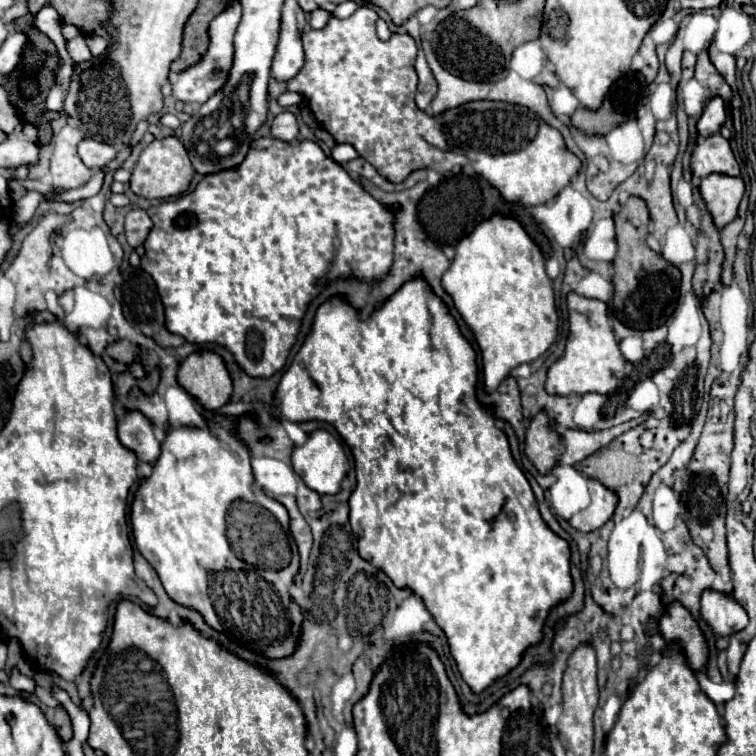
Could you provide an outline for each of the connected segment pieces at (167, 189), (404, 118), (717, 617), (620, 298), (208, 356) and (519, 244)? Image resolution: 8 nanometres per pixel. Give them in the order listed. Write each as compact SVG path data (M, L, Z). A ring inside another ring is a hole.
M174 136L154 140L150 146L146 146L132 170L132 180L130 188L134 194L144 196L148 200L158 200L158 198L170 198L170 196L180 196L188 190L190 180L194 176L190 158L182 146L182 142Z
M362 6L352 16L338 20L330 18L322 30L310 30L304 34L302 44L306 52L306 62L296 78L288 82L288 90L298 92L304 96L310 110L316 114L318 124L334 136L338 144L350 144L356 148L358 156L368 160L380 176L388 182L402 182L414 170L434 166L434 162L422 162L416 144L426 142L430 148L440 150L446 154L446 168L454 164L448 160L448 154L458 154L464 158L462 164L470 164L476 174L488 180L504 200L518 202L522 206L538 206L550 202L562 188L570 184L570 180L578 174L580 160L568 152L562 134L548 126L536 112L508 102L492 102L492 100L474 100L462 106L452 108L452 112L444 112L436 118L428 116L420 110L414 102L416 94L416 72L414 72L414 58L416 58L416 44L408 34L392 34L390 40L382 42L376 36L374 24L378 16L372 8Z
M714 590L702 594L700 616L716 636L732 636L748 626L748 614L744 614L744 608L738 606L730 594Z
M630 198L614 216L618 254L614 258L614 316L628 328L650 330L662 326L674 312L680 292L680 270L668 264L646 244L648 208L640 198Z
M208 350L194 352L180 364L178 384L208 412L224 406L232 394L232 380L222 358Z
M494 214L490 220L484 220L474 228L472 234L462 238L456 246L456 256L442 278L442 288L450 294L454 308L472 330L480 354L482 354L482 378L484 390L494 392L504 378L518 364L532 362L544 354L558 334L558 314L554 304L552 280L546 276L544 258L532 238L524 232L520 222L514 218Z

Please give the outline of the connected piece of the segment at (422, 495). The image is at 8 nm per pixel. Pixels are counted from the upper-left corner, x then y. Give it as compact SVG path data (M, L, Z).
M414 278L412 282L406 282L392 298L388 298L388 302L384 302L380 310L374 310L366 322L362 322L358 318L358 312L340 298L330 298L326 304L322 304L316 312L310 336L306 338L304 346L298 350L290 368L284 372L280 384L276 386L276 398L280 400L276 410L282 416L282 420L288 422L324 420L332 424L342 436L342 440L350 446L358 480L350 496L350 524L354 536L358 538L358 554L372 566L386 572L386 576L398 588L408 588L426 604L428 612L434 616L436 624L446 634L450 654L454 656L464 682L472 688L474 694L480 694L482 690L492 686L498 678L516 668L522 662L526 648L542 642L544 624L550 610L572 596L572 576L570 576L568 542L556 536L542 520L532 488L510 454L506 434L494 426L496 416L492 414L492 410L482 408L476 400L474 392L476 378L478 370L476 370L474 348L460 334L456 320L448 314L446 304L440 298L436 298L436 294L432 294L428 282L424 282L422 278Z

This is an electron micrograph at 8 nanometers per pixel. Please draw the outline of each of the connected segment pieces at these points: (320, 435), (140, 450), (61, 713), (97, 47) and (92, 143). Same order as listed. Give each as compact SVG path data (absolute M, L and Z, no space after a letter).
M316 430L304 446L294 448L292 468L310 490L318 494L338 494L350 462L342 444L326 430Z
M126 412L124 420L118 422L118 438L122 442L124 448L132 450L140 462L148 462L152 464L154 460L158 460L160 456L160 442L154 438L154 432L152 432L152 424L148 422L148 418L140 412Z
M62 706L54 710L50 724L56 728L62 742L68 742L72 738L72 724L70 724L70 718L68 718L68 714L66 714L66 710Z
M91 34L90 36L84 35L84 38L93 56L102 57L106 54L109 43L104 38L95 34Z
M82 140L78 144L78 156L88 168L100 168L116 158L116 148L110 144L102 144L96 140Z

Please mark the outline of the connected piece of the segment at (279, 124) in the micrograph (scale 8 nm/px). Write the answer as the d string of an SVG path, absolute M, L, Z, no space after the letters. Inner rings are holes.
M288 110L280 112L272 122L272 136L278 138L278 140L286 140L286 142L296 140L296 136L298 136L296 116L292 112L288 112Z

